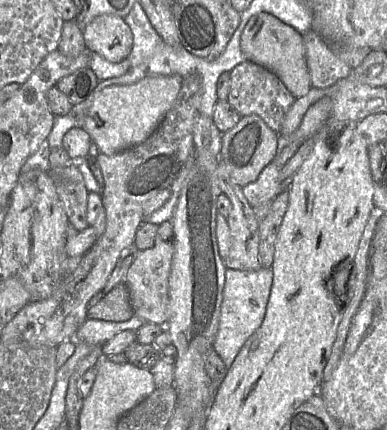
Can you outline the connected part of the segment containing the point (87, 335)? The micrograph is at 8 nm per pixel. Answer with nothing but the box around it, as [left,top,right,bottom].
[74,315,145,345]

